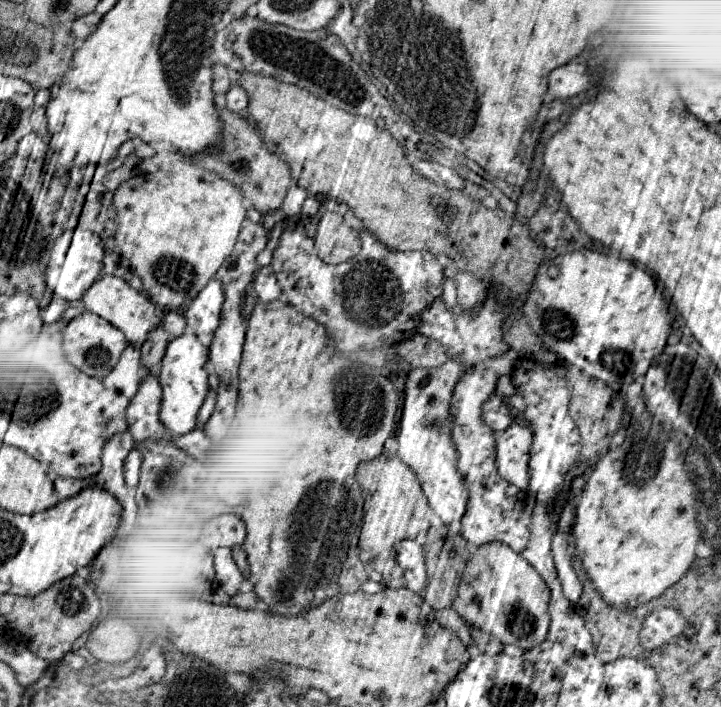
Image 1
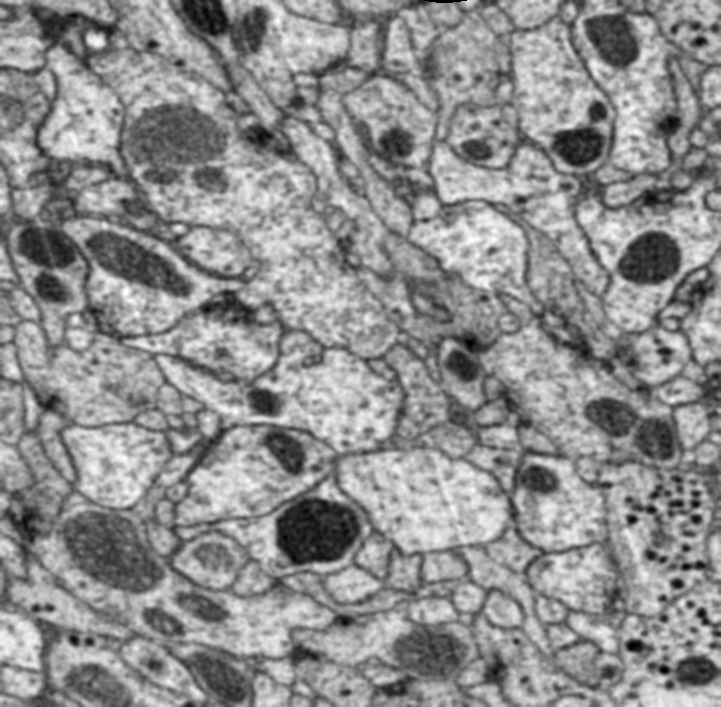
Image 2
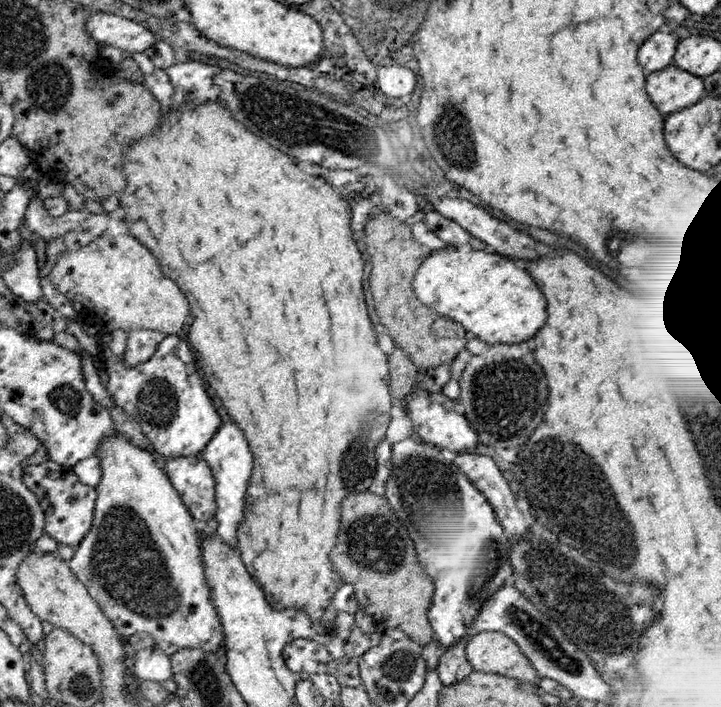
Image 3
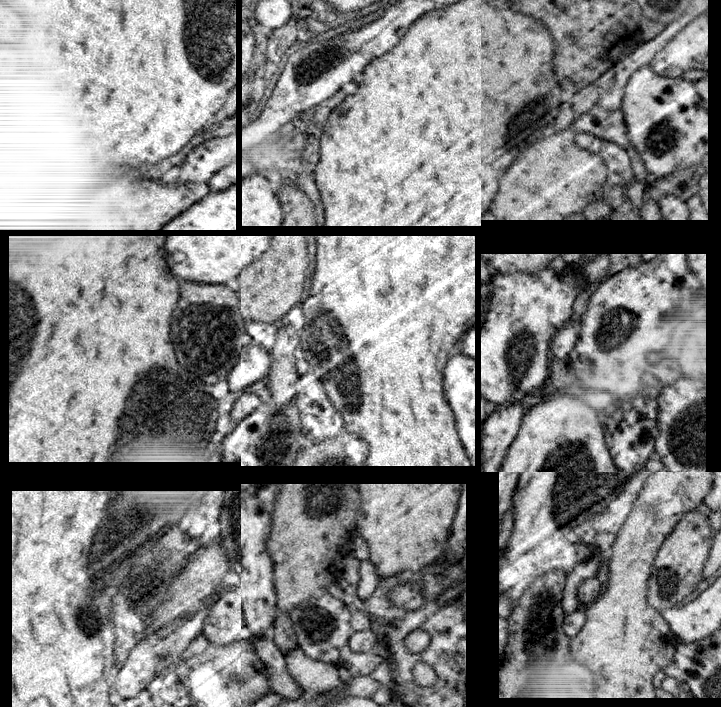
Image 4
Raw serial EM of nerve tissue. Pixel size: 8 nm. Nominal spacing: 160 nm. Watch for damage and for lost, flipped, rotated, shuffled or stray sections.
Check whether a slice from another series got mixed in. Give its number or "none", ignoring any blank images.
2

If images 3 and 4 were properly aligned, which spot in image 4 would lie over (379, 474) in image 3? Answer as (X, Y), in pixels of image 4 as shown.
(322, 406)

